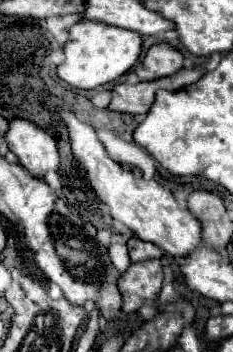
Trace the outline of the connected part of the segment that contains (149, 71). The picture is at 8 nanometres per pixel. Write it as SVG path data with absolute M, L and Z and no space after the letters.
M159 42L149 48L143 62L137 66L137 76L141 80L157 80L171 76L183 68L183 54L169 42Z

